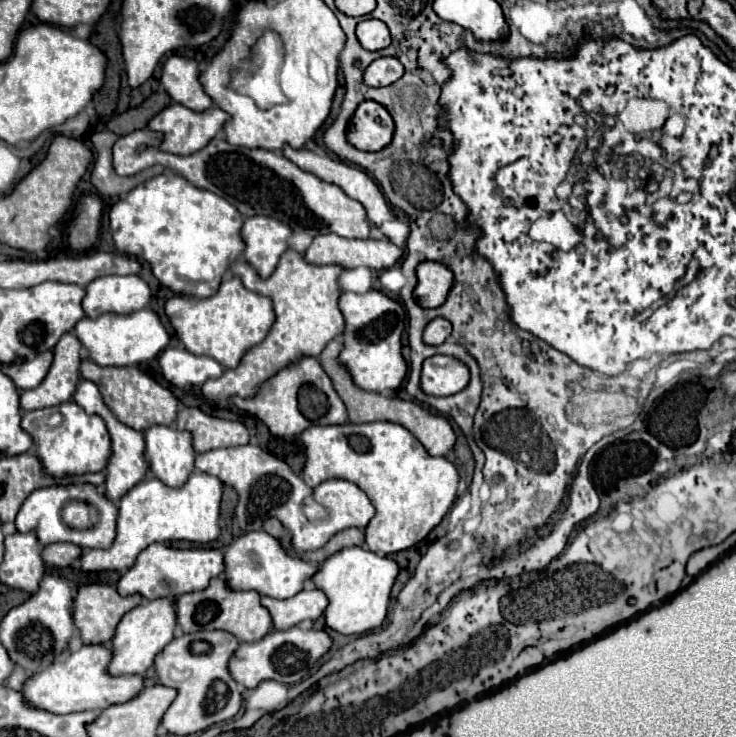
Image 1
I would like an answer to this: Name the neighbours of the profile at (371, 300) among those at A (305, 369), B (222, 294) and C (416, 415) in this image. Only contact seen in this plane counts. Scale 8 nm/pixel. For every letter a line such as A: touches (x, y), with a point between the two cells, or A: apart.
A: apart
B: apart
C: touches (352, 376)

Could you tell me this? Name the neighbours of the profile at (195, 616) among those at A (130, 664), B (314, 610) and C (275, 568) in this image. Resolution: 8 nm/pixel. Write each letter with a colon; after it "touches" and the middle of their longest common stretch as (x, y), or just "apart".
A: touches (176, 613)
B: touches (268, 612)
C: touches (241, 589)

